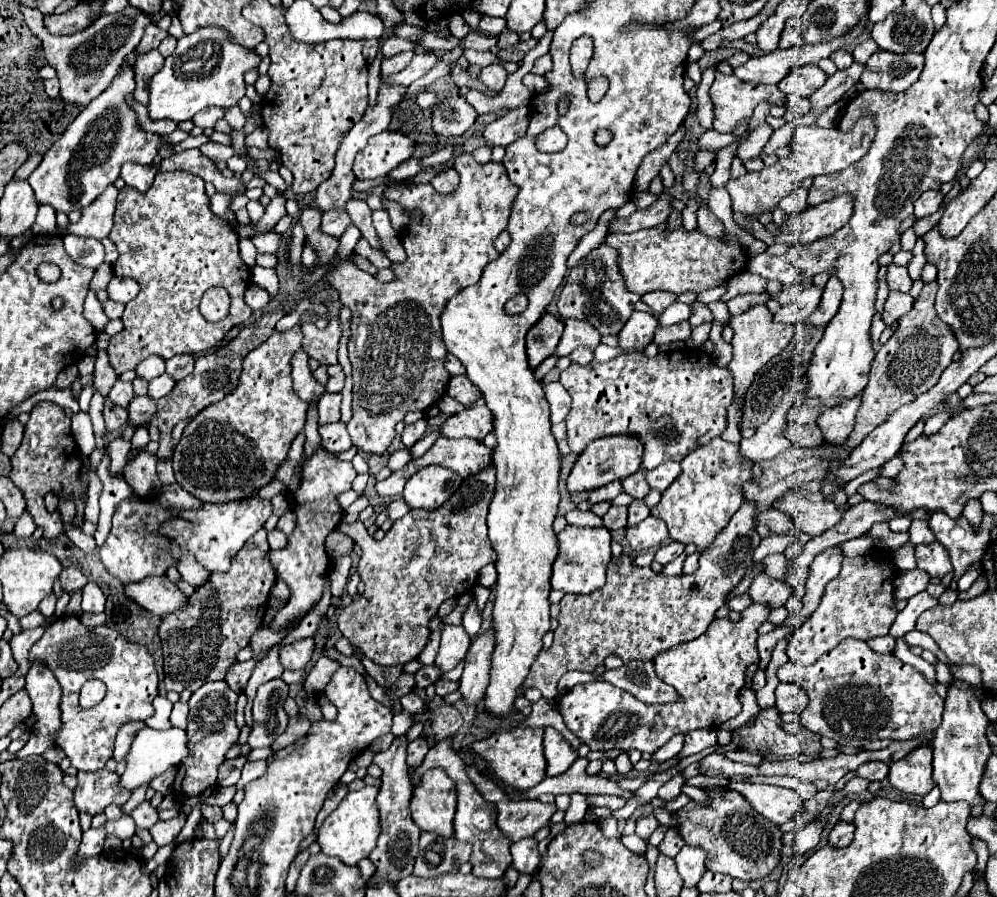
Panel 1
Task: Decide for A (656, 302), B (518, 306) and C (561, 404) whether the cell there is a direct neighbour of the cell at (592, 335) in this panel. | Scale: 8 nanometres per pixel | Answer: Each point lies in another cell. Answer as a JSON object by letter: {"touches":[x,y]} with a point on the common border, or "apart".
{"A":"apart","B":"apart","C":"apart"}

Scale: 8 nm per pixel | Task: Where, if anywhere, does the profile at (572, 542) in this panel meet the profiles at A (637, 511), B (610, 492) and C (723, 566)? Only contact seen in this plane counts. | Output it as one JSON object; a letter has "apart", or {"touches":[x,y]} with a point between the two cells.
{"A":"apart","B":"apart","C":{"touches":[595,589]}}

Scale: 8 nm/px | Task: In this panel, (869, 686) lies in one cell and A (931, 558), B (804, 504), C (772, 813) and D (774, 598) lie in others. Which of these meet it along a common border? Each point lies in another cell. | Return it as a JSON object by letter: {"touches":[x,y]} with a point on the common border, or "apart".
{"A":"apart","B":"apart","C":"apart","D":"apart"}

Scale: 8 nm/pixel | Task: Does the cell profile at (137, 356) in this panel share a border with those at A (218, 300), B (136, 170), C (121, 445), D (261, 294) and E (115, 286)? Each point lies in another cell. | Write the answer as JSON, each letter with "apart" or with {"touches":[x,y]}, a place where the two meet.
{"A":{"touches":[228,310]},"B":{"touches":[146,190]},"C":"apart","D":{"touches":[244,299]},"E":{"touches":[132,279]}}

